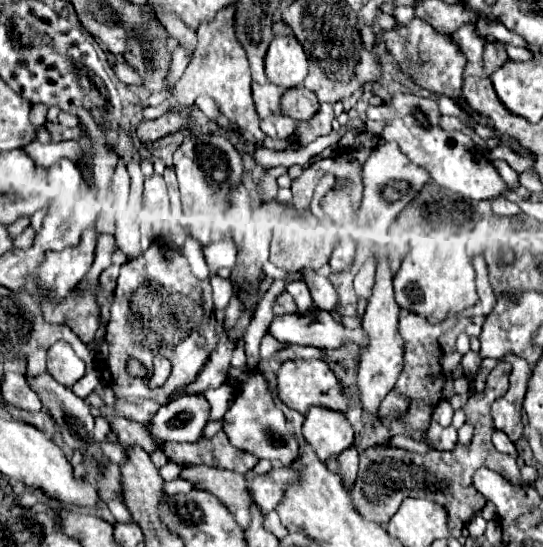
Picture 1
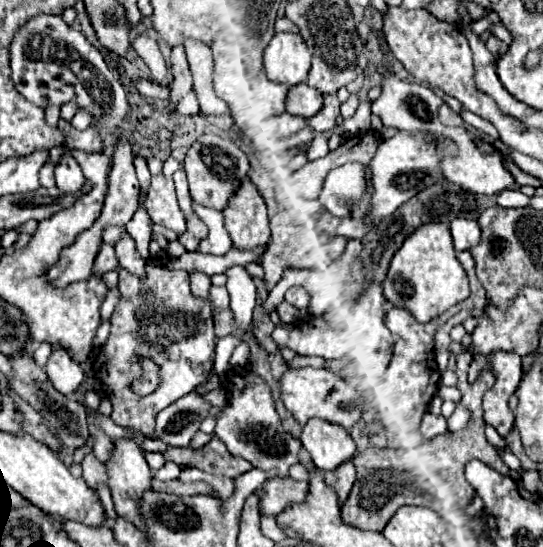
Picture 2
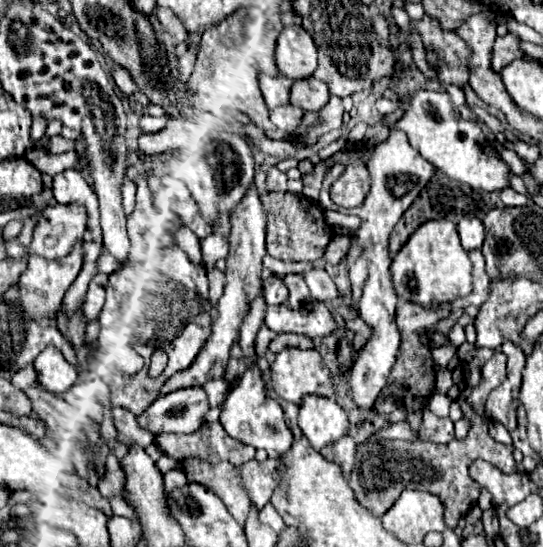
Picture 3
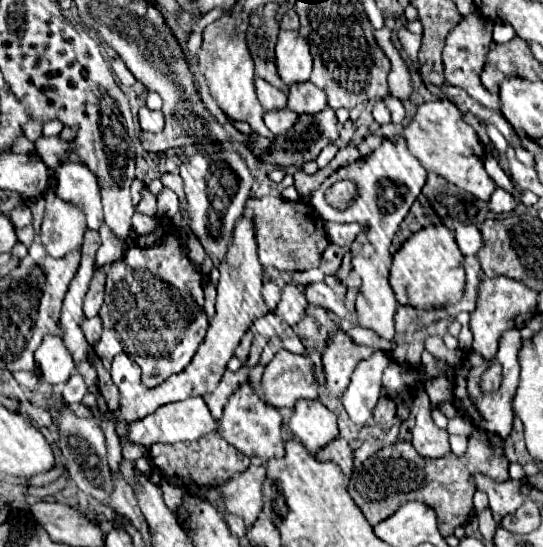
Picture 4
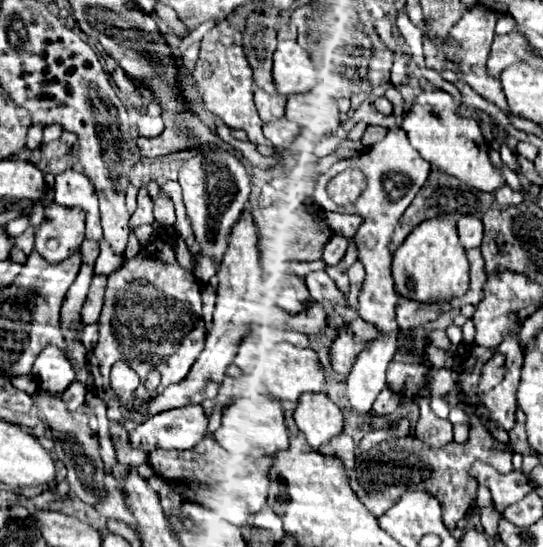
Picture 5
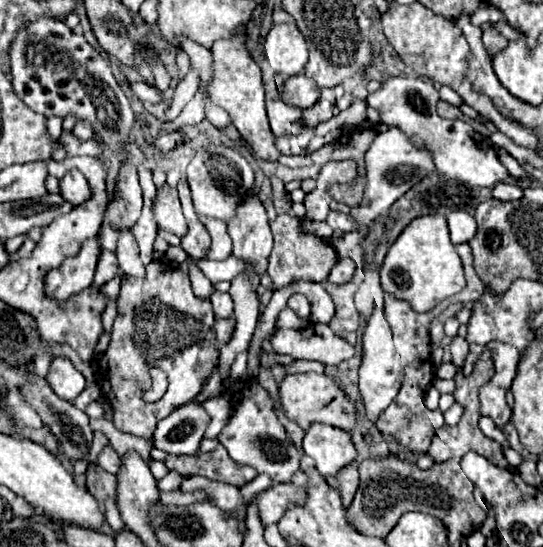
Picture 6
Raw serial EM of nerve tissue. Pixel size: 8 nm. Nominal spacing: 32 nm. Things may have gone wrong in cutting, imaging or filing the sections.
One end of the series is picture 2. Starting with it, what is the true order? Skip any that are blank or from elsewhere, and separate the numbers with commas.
2, 6, 1, 3, 5, 4

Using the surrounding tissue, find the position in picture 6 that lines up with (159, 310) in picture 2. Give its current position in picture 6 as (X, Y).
(163, 317)

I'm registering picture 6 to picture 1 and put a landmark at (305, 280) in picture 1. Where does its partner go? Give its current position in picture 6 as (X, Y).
(305, 294)

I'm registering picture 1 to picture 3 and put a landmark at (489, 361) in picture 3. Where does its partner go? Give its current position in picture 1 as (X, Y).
(493, 370)

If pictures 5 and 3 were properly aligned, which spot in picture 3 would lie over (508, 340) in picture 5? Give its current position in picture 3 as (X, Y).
(509, 340)

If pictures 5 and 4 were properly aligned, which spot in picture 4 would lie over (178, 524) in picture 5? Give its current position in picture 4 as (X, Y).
(180, 516)

